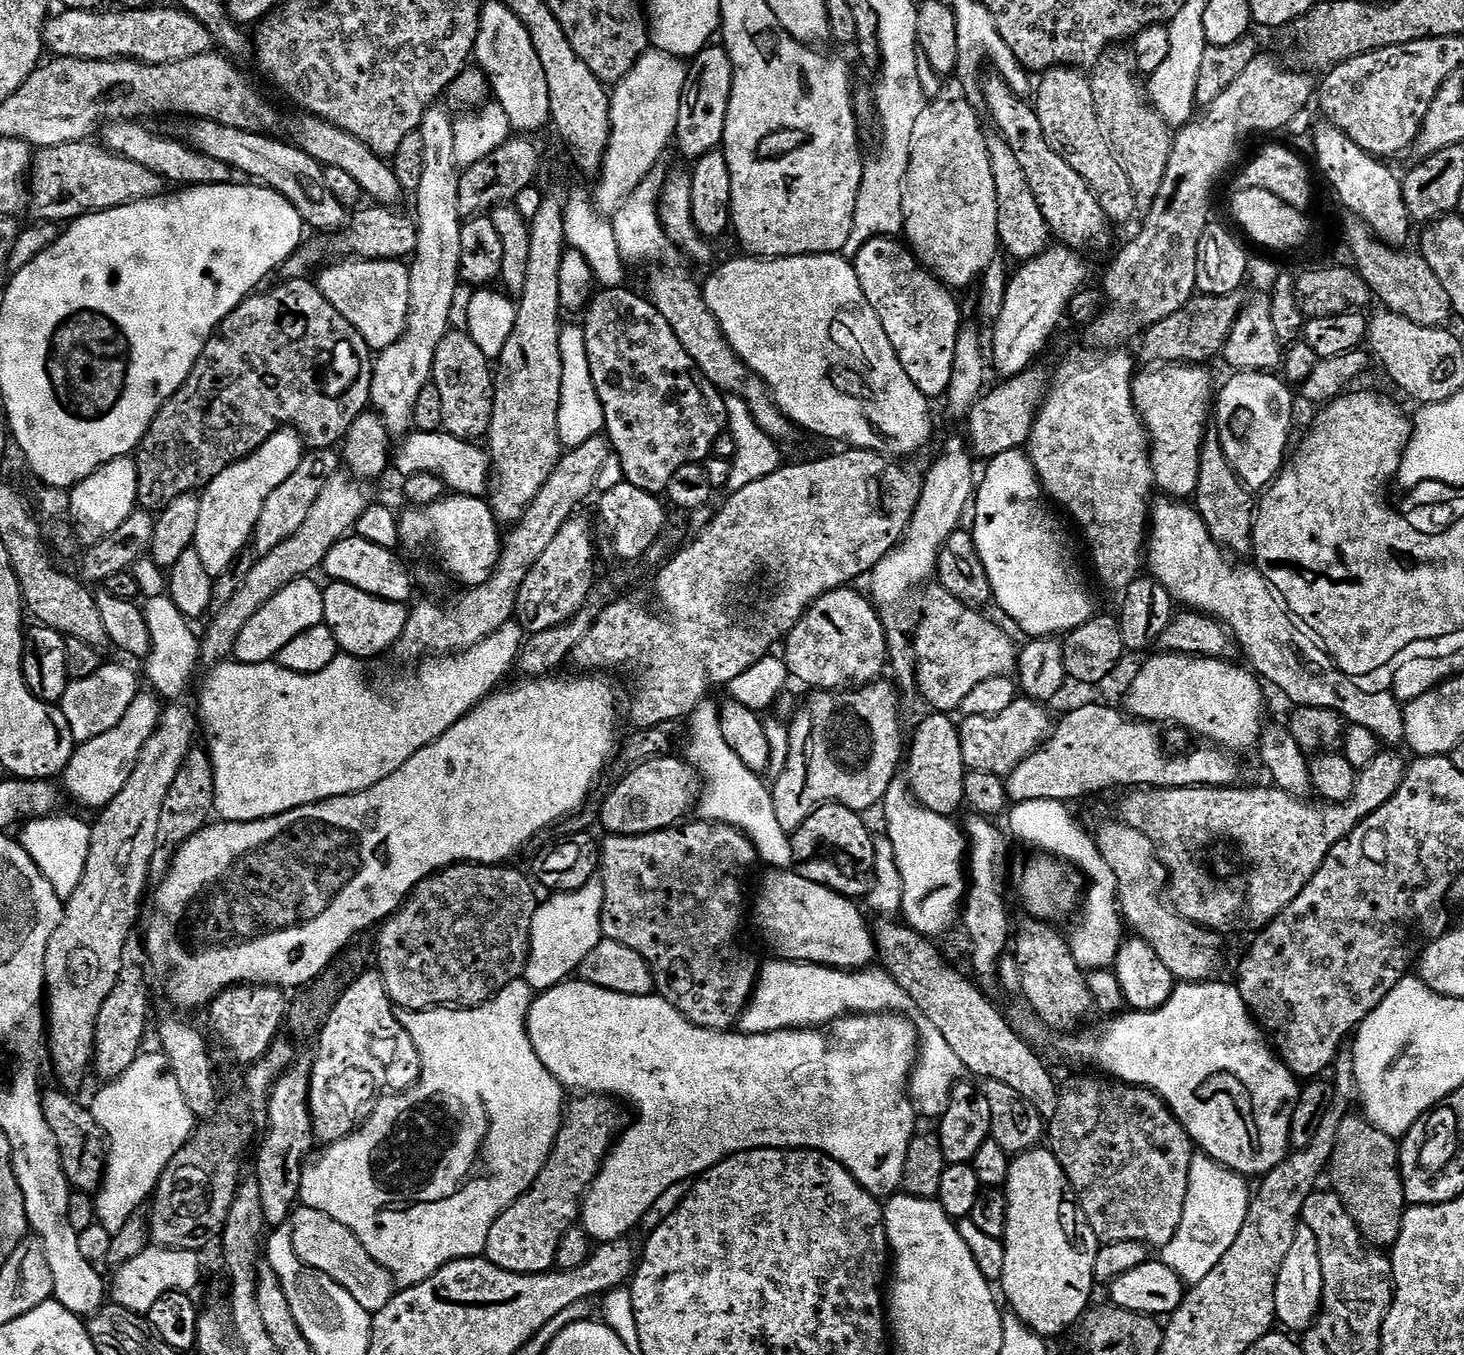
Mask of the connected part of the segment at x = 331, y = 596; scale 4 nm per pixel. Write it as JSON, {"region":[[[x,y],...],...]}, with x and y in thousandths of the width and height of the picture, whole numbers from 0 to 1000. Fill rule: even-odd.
{"region":[[[229,430],[224,432],[221,435],[221,461],[228,468],[230,477],[233,482],[251,489],[253,484],[260,484],[264,478],[270,475],[271,477],[275,473],[280,454],[277,446],[255,441],[244,432]]]}

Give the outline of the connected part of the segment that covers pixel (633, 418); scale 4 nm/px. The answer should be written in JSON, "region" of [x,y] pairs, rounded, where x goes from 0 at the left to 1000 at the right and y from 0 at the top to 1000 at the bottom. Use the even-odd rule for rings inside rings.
{"region":[[[429,211],[412,213],[405,219],[400,235],[398,243],[402,269],[412,298],[415,323],[426,348],[426,354],[436,359],[436,362],[456,364],[458,353],[460,353],[466,344],[477,342],[486,337],[488,325],[497,315],[495,290],[477,273],[474,264],[469,261],[469,255],[463,252],[463,246],[458,244],[458,238],[452,235],[442,218],[436,218]]]}

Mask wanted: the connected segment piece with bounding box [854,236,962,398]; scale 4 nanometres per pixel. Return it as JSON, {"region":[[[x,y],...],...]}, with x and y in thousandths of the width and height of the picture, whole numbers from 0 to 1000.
{"region":[[[597,175],[583,191],[589,217],[597,226],[608,255],[622,276],[622,282],[635,294],[644,293],[652,276],[652,255],[657,244],[656,227],[650,215],[626,192],[624,184],[614,176]]]}

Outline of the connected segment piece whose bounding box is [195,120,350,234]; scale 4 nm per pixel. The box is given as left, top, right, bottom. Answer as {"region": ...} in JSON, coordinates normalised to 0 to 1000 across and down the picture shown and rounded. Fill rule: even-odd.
{"region":[[[137,89],[135,91],[134,103],[136,111],[139,112],[143,117],[149,117],[149,120],[154,120],[158,123],[159,128],[171,131],[177,134],[181,139],[186,139],[190,143],[193,143],[204,155],[204,158],[208,162],[211,169],[217,168],[217,172],[227,173],[234,169],[238,165],[239,156],[235,151],[225,142],[221,134],[221,122],[217,120],[212,114],[209,114],[202,106],[196,106],[194,103],[188,103],[188,100],[180,97],[171,97],[171,96],[163,96],[160,93],[152,93],[145,89]]]}

